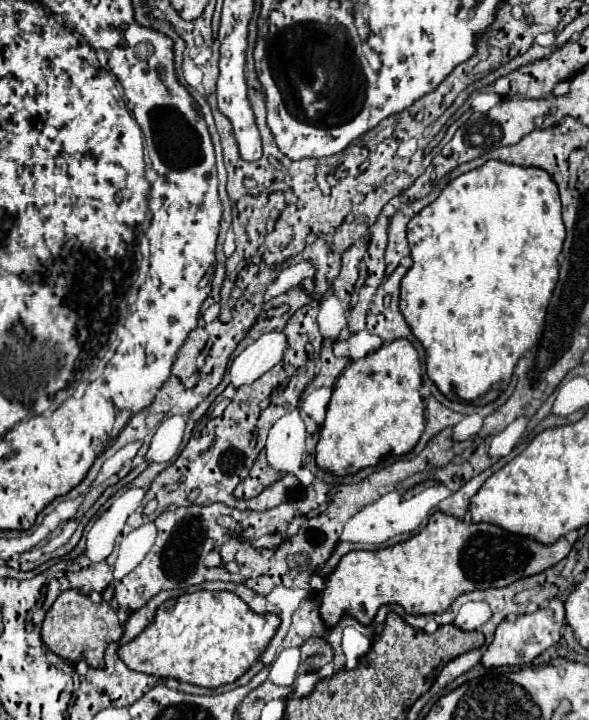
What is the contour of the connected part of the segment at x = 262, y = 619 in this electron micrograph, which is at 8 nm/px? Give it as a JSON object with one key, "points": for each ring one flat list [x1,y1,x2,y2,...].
{"points":[[200,590,158,606,154,620,132,642,120,646,118,656,136,672,218,688,240,678,260,658,278,626,278,616,256,614,232,592]]}

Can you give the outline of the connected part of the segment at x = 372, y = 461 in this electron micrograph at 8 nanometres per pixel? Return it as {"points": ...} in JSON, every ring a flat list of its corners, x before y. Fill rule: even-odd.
{"points":[[394,340,366,358,352,360,334,384,328,414,316,446,316,464,338,476,376,466,384,454,410,452,424,432,418,352,410,340]]}

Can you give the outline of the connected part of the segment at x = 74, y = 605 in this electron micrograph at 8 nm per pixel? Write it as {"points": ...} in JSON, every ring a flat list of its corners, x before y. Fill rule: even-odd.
{"points":[[76,588,64,590,52,608,46,612,42,624,42,642,58,656,76,664,78,660,88,662,92,668,104,666,104,650,110,642,122,638,122,626,118,622,116,610,104,600,92,600,88,594,82,594]]}

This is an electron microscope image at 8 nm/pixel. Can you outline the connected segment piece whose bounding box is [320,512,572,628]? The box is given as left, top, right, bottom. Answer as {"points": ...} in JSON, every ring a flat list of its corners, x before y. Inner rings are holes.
{"points":[[434,512,422,532,406,542,370,552,348,552,328,576,320,596,320,614,328,628,344,612,352,614,360,624,370,624,382,604,400,604,414,616,440,614,464,592,504,588,516,580,542,574,566,558,570,548,566,538,558,538,554,544,540,544,494,524,466,524,450,514]]}

